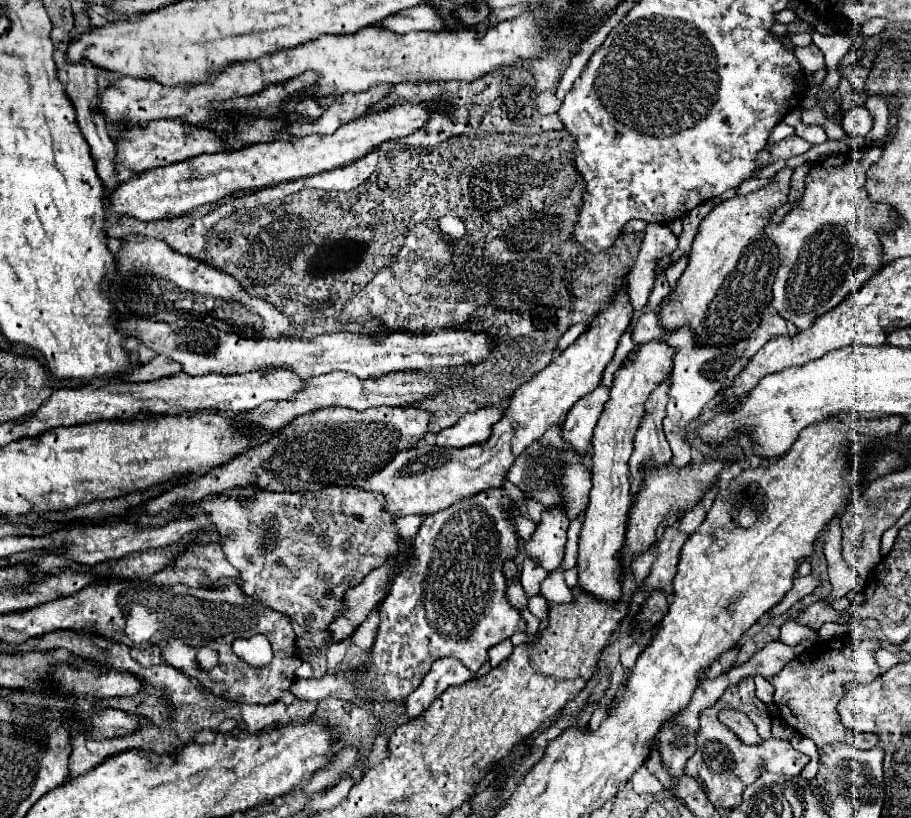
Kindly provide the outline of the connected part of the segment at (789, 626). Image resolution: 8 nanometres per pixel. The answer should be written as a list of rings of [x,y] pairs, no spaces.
[[[786,621],[780,631],[782,631],[780,641],[786,645],[796,645],[796,643],[802,643],[806,639],[810,639],[810,641],[820,639],[818,631],[812,631],[810,627],[804,627],[804,625],[798,625],[796,621]]]

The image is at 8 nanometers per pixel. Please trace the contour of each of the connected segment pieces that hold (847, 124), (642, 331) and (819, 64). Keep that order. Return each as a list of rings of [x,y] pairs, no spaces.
[[[854,107],[846,113],[844,121],[842,121],[842,129],[850,135],[850,137],[866,137],[866,133],[872,129],[874,121],[868,113],[866,107]]]
[[[654,311],[642,313],[632,329],[632,341],[636,343],[648,343],[652,339],[658,339],[660,335],[664,335],[664,331],[660,331],[660,323],[656,323]]]
[[[782,35],[784,37],[784,49],[788,51],[796,51],[796,59],[800,61],[800,65],[804,67],[804,71],[814,73],[818,69],[824,67],[824,55],[818,51],[816,45],[808,45],[808,47],[794,47],[790,41],[790,35]]]

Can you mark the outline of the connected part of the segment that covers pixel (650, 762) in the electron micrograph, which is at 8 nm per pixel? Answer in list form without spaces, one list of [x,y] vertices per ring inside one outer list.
[[[650,747],[650,755],[646,757],[644,765],[646,765],[646,769],[648,769],[652,775],[660,777],[660,781],[664,783],[664,787],[666,787],[666,789],[670,789],[670,791],[672,791],[672,779],[668,777],[668,773],[664,771],[664,767],[660,765],[660,759],[658,759],[658,757],[660,757],[660,755],[658,755],[658,751],[656,751],[654,747]]]

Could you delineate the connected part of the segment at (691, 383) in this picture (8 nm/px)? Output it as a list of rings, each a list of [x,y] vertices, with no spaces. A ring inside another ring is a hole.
[[[674,331],[672,335],[668,335],[668,343],[676,347],[676,363],[672,371],[670,401],[666,405],[664,433],[674,453],[672,467],[680,469],[690,463],[690,445],[684,441],[684,427],[692,419],[696,419],[702,413],[704,405],[720,391],[730,365],[736,363],[738,357],[732,355],[732,347],[692,347],[692,335],[688,335],[688,331]]]

